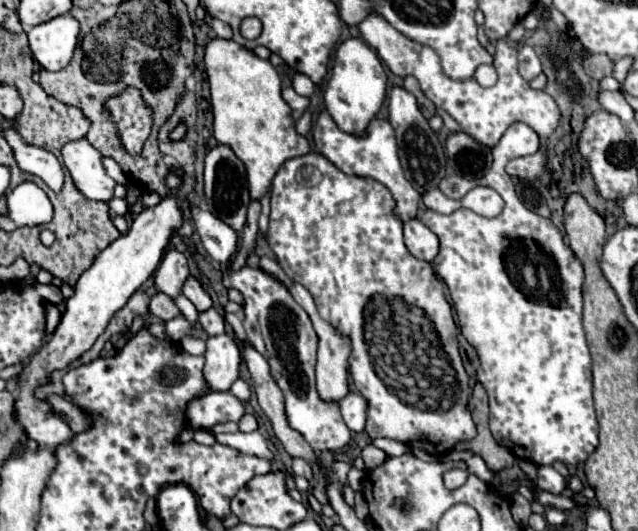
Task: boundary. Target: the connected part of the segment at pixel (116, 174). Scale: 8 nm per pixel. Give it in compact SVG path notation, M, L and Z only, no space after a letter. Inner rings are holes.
M103 157L101 163L103 163L103 167L105 167L105 171L107 171L109 177L113 177L117 183L125 185L125 173L121 171L121 167L119 167L111 157Z

